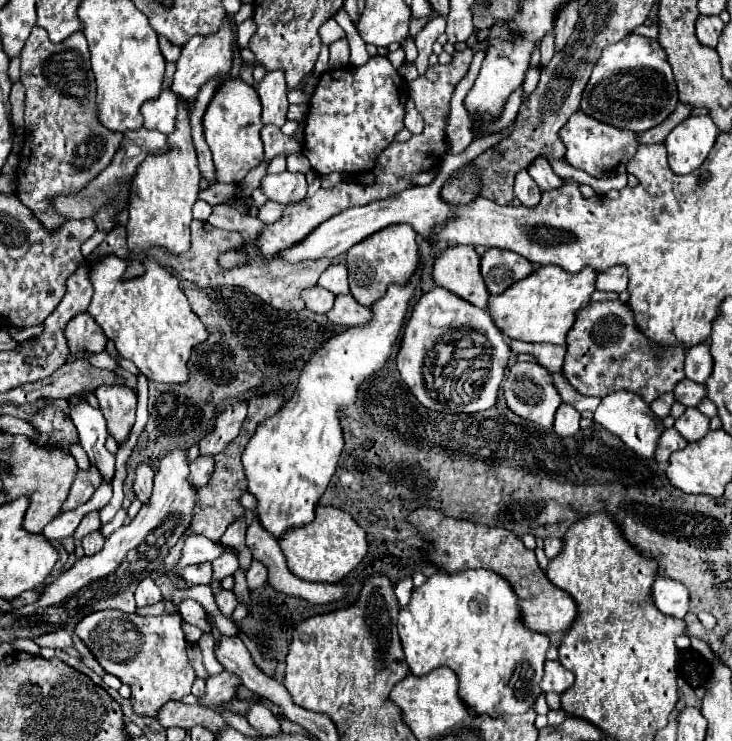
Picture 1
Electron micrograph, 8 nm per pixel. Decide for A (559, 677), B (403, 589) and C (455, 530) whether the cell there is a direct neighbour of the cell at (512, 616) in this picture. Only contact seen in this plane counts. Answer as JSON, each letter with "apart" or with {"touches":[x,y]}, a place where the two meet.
{"A":{"touches":[543,676]},"B":{"touches":[409,599]},"C":{"touches":[509,583]}}

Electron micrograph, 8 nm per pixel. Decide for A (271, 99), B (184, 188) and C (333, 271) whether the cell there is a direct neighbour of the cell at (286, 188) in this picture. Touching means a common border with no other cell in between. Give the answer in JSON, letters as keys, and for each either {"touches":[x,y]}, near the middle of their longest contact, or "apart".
{"A":"apart","B":"apart","C":"apart"}

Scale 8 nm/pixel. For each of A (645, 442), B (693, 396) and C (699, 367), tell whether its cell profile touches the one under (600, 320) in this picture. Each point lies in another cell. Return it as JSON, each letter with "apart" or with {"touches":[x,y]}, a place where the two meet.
{"A":{"touches":[630,392]},"B":{"touches":[676,383]},"C":{"touches":[683,363]}}

